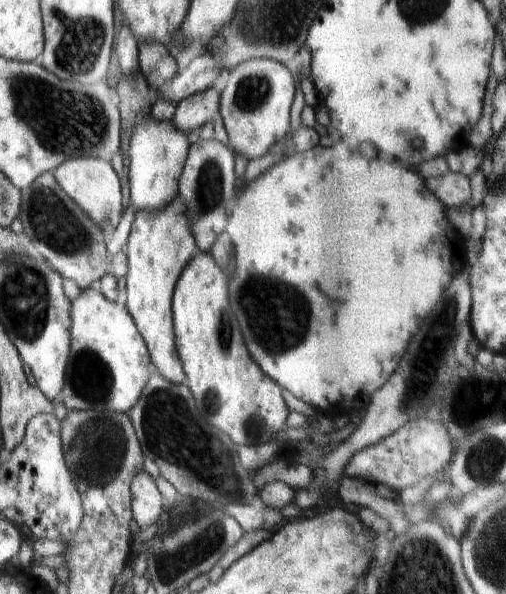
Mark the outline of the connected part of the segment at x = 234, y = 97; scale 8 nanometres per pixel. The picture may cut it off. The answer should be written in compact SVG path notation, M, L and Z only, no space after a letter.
M270 58L249 59L229 70L225 90L221 92L219 111L225 123L229 146L234 153L248 158L262 157L291 131L290 106L294 101L294 75Z

